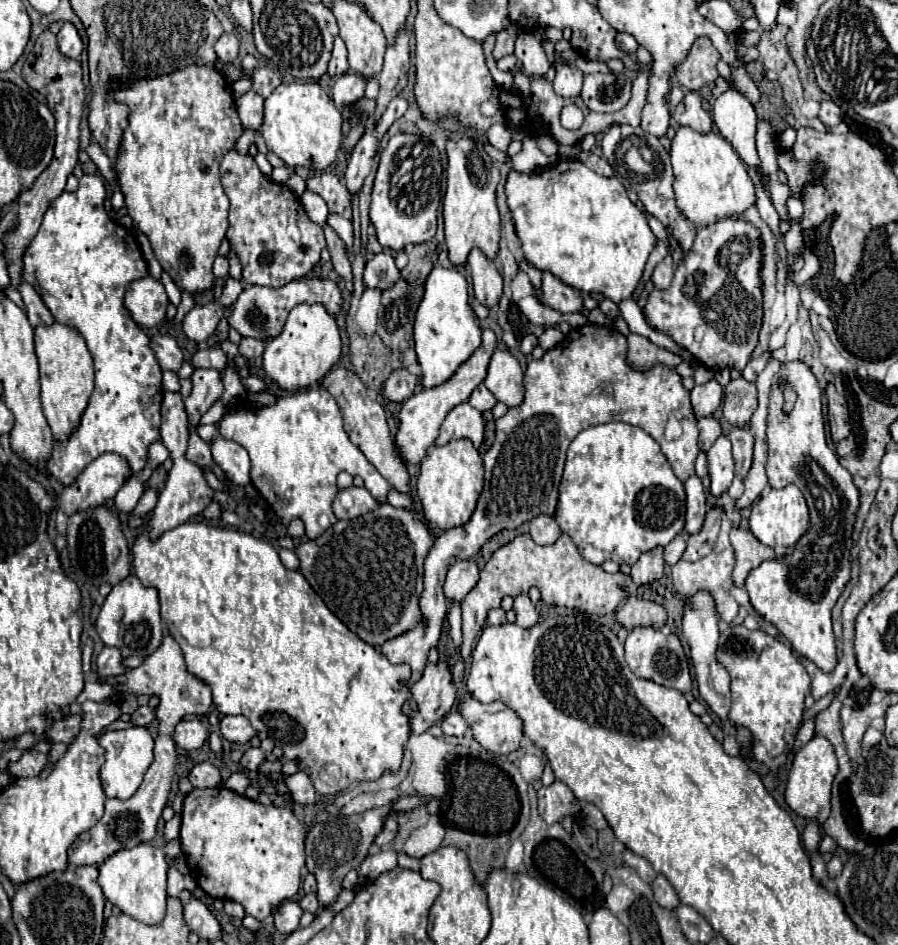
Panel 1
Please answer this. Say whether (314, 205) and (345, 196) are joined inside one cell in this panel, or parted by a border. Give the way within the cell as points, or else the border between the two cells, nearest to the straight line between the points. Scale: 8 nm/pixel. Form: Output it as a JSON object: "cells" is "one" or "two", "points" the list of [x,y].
{"cells":"two","points":[[307,190],[312,191],[313,193],[317,193],[317,195],[320,195],[325,200],[325,203],[327,204],[327,207],[329,208],[330,212]]}

